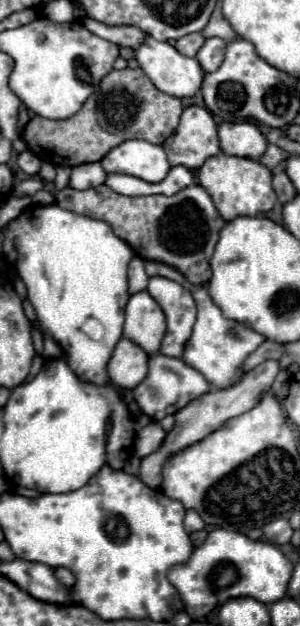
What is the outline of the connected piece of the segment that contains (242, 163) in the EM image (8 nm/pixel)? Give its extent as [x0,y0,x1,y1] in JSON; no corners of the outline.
[198,155,276,221]

